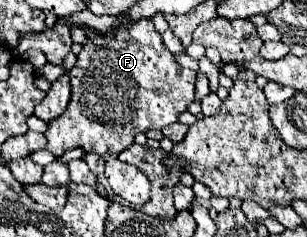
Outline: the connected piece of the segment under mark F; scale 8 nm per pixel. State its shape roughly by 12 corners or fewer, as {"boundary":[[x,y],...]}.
{"boundary":[[151,20],[87,30],[45,150],[101,156],[139,208],[149,180],[117,156],[193,102],[195,72]]}

